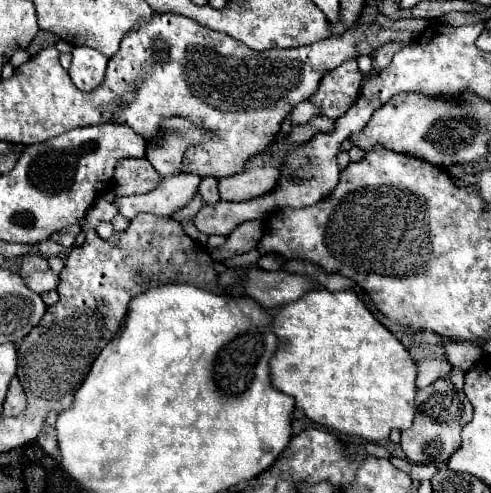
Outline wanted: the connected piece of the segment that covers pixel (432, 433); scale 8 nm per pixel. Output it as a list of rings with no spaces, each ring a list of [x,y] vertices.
[[[438,379],[416,393],[416,417],[408,431],[402,431],[402,449],[412,463],[446,463],[460,447],[460,431],[472,419],[472,403],[450,381]]]

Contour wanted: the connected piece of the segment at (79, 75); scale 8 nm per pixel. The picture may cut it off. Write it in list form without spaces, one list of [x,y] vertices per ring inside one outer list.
[[[74,47],[74,59],[71,61],[68,73],[70,78],[80,91],[92,91],[96,89],[106,75],[108,57],[104,57],[100,51],[92,47]]]

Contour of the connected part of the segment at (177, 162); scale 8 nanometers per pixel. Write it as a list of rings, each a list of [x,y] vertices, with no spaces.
[[[170,117],[160,123],[160,135],[148,139],[146,159],[162,177],[174,175],[182,171],[184,151],[194,143],[204,143],[208,139],[212,139],[212,131],[206,127],[196,127],[196,123],[184,117]]]

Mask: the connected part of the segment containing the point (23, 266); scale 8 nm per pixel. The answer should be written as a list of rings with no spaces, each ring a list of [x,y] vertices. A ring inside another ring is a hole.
[[[26,255],[26,257],[22,257],[22,261],[18,263],[16,273],[20,273],[26,287],[36,291],[38,295],[58,287],[58,273],[54,273],[48,267],[46,257],[42,257],[42,255]]]

